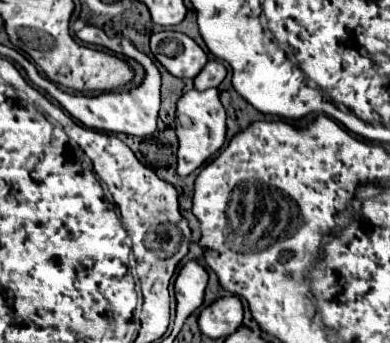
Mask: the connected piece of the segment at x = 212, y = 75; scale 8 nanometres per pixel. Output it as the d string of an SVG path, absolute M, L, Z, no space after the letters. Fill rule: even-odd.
M209 61L203 69L201 69L201 73L195 77L195 89L197 91L205 91L205 89L209 89L209 87L219 87L219 83L225 79L225 75L227 75L227 69L223 67L223 63L219 63L219 61Z

